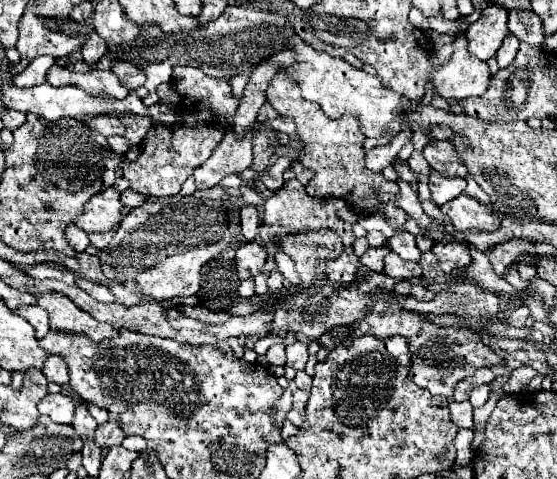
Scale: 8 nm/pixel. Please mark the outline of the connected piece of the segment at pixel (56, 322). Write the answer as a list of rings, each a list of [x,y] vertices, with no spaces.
[[[40,293],[36,295],[38,305],[50,315],[50,329],[56,333],[72,333],[72,335],[88,335],[92,341],[112,339],[118,331],[110,323],[98,323],[86,311],[78,309],[66,295],[62,293]]]

